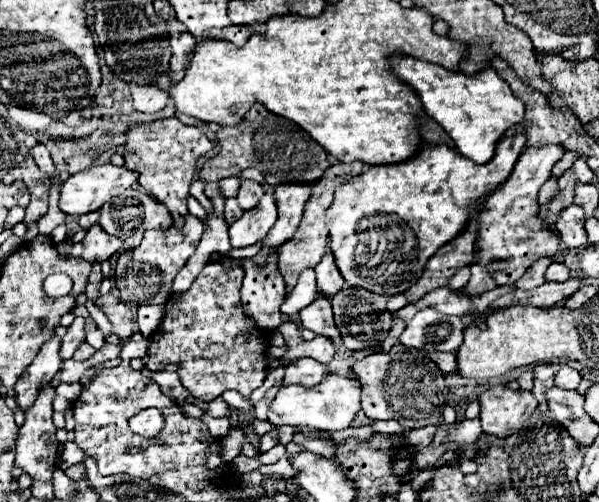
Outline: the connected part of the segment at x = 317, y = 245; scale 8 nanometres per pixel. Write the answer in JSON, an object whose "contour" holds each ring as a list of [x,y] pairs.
{"contour":[[[355,161],[355,163],[349,163],[349,165],[347,165],[347,163],[335,163],[335,165],[331,165],[331,167],[327,169],[325,177],[313,185],[311,199],[309,199],[307,205],[305,205],[303,221],[301,221],[299,229],[295,231],[295,237],[291,237],[291,241],[287,241],[287,245],[281,245],[281,247],[279,247],[279,259],[277,259],[277,263],[279,263],[281,275],[285,277],[287,291],[291,291],[291,289],[295,287],[299,273],[301,273],[303,269],[307,269],[307,267],[315,267],[315,265],[319,263],[319,259],[323,257],[323,253],[327,251],[327,235],[329,235],[329,233],[327,233],[327,219],[325,219],[325,213],[327,213],[327,209],[329,209],[329,205],[331,205],[331,201],[333,201],[333,191],[335,191],[335,187],[331,187],[331,185],[335,185],[341,177],[345,179],[347,175],[357,175],[357,173],[365,171],[367,167],[369,167],[369,165],[365,165],[365,163],[361,163],[361,161]]]}

